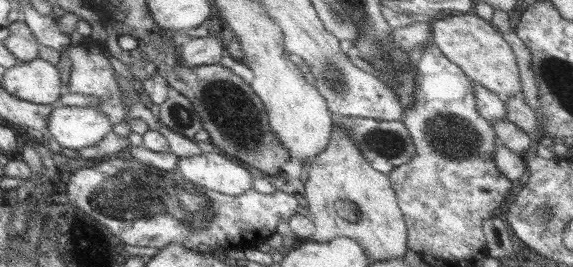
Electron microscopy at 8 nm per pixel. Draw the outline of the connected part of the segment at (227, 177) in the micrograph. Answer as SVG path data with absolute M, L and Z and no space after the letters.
M217 152L179 158L175 171L193 185L229 196L239 196L251 189L255 176L250 168Z

